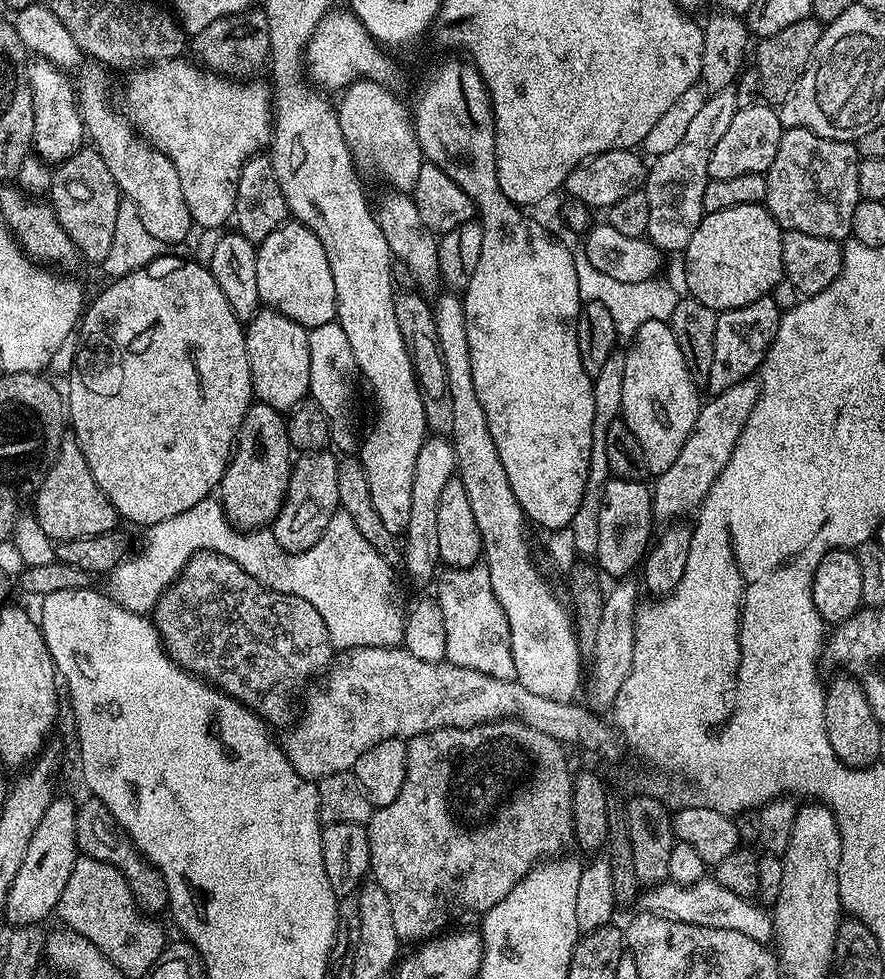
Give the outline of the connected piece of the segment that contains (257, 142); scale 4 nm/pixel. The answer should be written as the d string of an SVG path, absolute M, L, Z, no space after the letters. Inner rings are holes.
M184 58L169 60L167 64L143 69L144 88L138 89L132 96L132 108L136 111L134 120L139 131L166 153L170 162L174 162L193 225L223 229L223 224L227 220L229 223L236 211L236 191L242 166L251 156L269 147L273 125L270 96L260 88L236 86L234 84L237 83L229 79L207 74L195 63L187 64L186 61Z

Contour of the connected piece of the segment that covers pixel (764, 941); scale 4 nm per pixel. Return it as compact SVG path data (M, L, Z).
M705 878L693 884L660 882L644 891L648 892L641 891L638 896L639 907L655 916L694 926L710 926L714 930L738 930L738 934L746 934L746 938L754 938L754 942L765 946L771 945L776 935L772 914L767 907L753 902L747 896L726 890L726 886L722 886L714 878Z

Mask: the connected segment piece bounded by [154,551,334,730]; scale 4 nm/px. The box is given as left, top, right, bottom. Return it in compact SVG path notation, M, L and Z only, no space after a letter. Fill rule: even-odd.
M211 551L198 552L190 558L188 565L182 569L178 579L173 581L167 590L162 593L154 609L154 623L157 630L160 631L160 640L164 643L164 648L171 660L187 672L199 676L201 680L208 681L213 688L218 688L227 696L234 697L239 704L245 704L250 711L255 712L265 724L273 729L284 728L283 730L288 730L297 723L298 708L296 712L296 703L299 702L304 687L315 676L323 677L334 660L334 649L330 642L330 634L326 630L326 622L322 622L322 614L318 614L318 610L314 610L314 606L310 606L310 602L306 602L306 598L298 598L294 594L282 594L264 588L254 578L250 578L250 574L246 574L246 570L242 570L242 566L238 566L238 562L232 562L230 559Z

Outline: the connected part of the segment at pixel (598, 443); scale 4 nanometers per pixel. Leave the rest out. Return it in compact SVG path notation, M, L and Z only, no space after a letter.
M613 350L610 358L592 382L594 398L594 430L592 431L592 453L590 454L590 470L588 471L588 489L584 492L582 502L574 514L570 527L574 530L574 550L577 557L595 557L600 545L600 509L602 507L602 489L610 479L606 462L606 430L610 430L610 422L621 419L622 413L622 378L626 375L626 358L624 352Z

